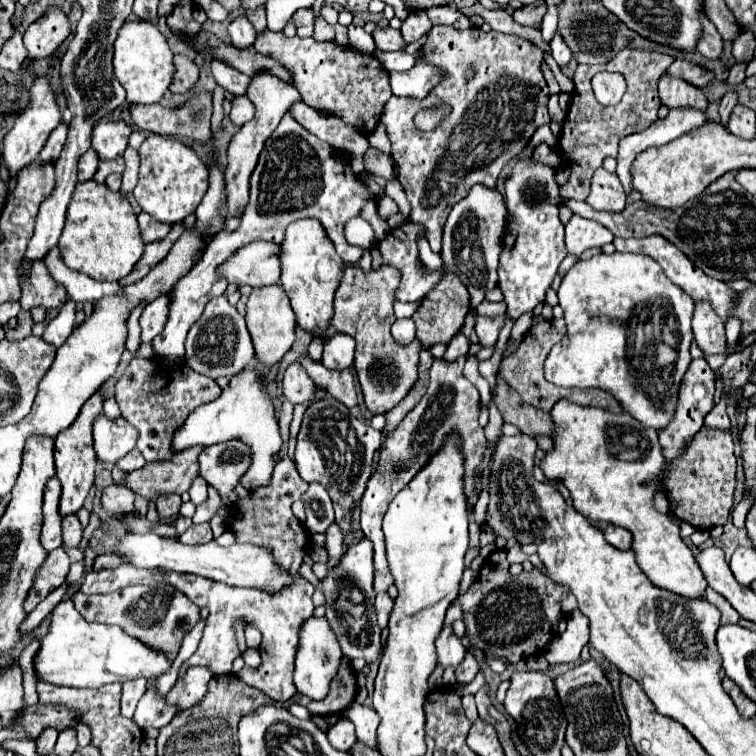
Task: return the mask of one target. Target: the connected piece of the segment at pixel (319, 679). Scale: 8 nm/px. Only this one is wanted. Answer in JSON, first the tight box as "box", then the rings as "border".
{"box":[294,617,342,699],"border":[[[310,617],[300,627],[300,641],[298,641],[298,653],[296,653],[296,671],[294,671],[294,685],[298,693],[310,697],[310,699],[324,699],[330,681],[334,679],[342,659],[342,649],[338,643],[338,637],[328,623],[326,617]]]}

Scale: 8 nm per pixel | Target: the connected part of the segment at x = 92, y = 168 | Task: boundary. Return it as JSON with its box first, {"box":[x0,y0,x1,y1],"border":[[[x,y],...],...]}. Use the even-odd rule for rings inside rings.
{"box":[78,149,98,181],"border":[[[88,149],[78,161],[78,181],[92,179],[92,175],[96,173],[96,167],[98,167],[98,155],[96,151]]]}

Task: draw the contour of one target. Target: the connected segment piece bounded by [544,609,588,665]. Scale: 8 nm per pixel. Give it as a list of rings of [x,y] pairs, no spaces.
[[[576,609],[572,615],[568,615],[568,629],[558,639],[550,641],[548,647],[544,647],[544,657],[550,665],[566,663],[574,665],[580,659],[582,647],[588,643],[588,619]]]

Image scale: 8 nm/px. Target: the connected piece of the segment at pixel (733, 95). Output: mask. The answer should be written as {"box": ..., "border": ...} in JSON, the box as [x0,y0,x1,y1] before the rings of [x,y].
{"box":[719,91,738,126],"border":[[[728,91],[719,104],[720,122],[726,126],[730,117],[730,111],[734,109],[734,105],[738,103],[738,93],[736,91]]]}

